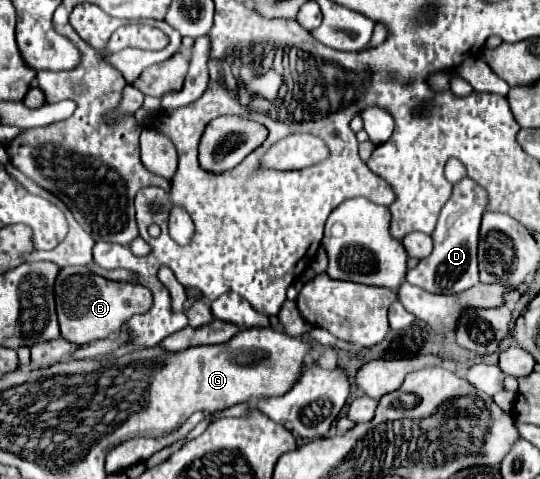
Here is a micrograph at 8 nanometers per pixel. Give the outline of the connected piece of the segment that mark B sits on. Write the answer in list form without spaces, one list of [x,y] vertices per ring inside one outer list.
[[[69,266],[57,276],[55,302],[61,336],[83,346],[117,334],[133,314],[143,314],[153,306],[153,294],[149,294],[147,286],[137,286],[135,282],[113,282],[103,276],[95,276],[87,266]]]

